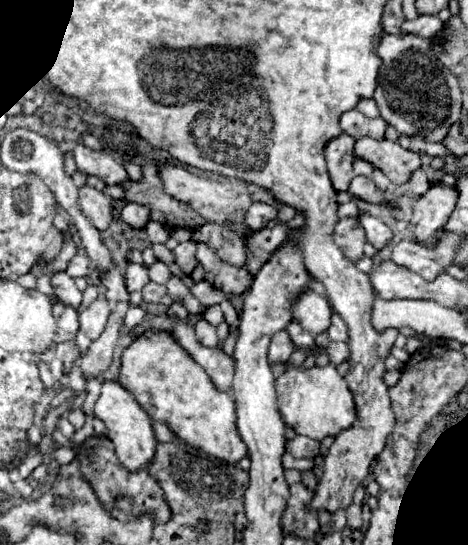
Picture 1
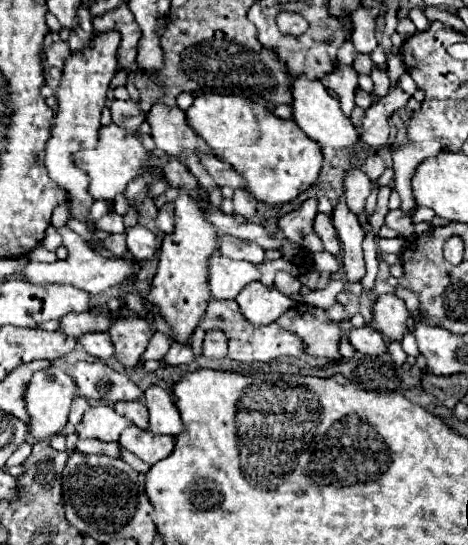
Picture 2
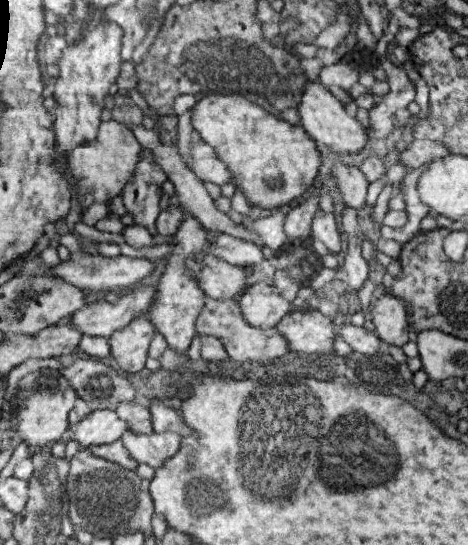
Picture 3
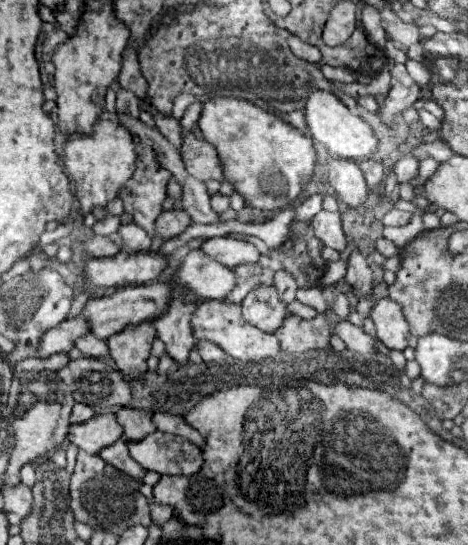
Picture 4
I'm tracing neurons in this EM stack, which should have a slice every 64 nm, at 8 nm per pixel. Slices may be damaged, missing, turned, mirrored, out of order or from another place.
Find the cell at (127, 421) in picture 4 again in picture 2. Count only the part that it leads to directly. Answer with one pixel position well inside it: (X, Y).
(136, 411)

